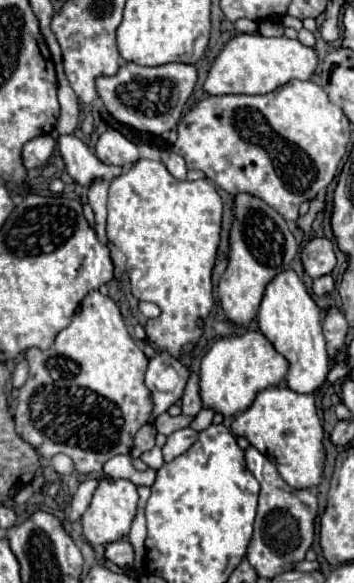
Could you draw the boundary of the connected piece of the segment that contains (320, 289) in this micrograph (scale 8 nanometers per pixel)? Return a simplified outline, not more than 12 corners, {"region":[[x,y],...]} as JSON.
{"region":[[330,275],[318,277],[312,283],[316,295],[326,295],[334,289]]}

